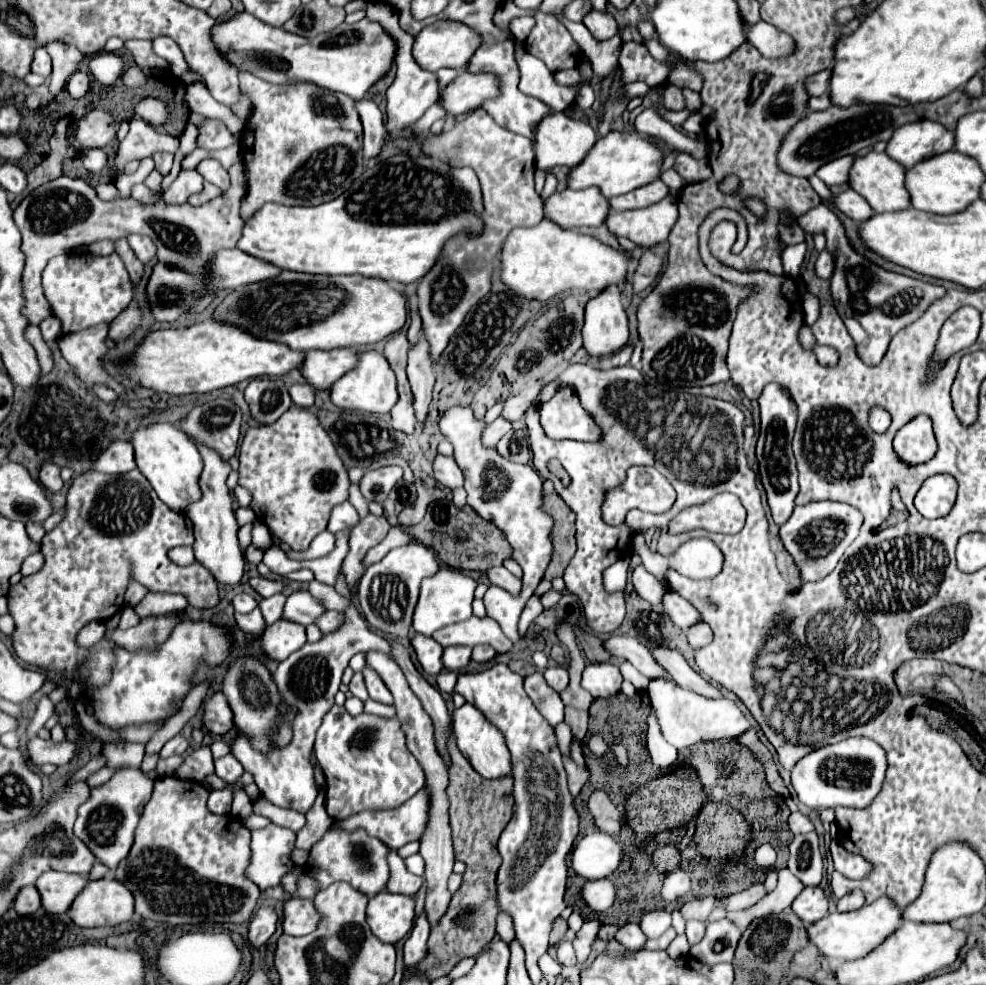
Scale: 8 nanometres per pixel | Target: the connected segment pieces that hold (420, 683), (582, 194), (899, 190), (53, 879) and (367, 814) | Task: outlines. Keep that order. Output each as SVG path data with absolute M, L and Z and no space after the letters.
M388 637L388 641L390 641L392 647L394 647L394 661L396 661L396 663L400 665L400 669L404 671L404 675L406 675L406 679L408 679L408 683L410 683L410 689L416 693L416 697L420 699L422 707L426 709L426 713L428 713L428 715L432 717L432 721L434 721L438 753L440 753L444 759L448 759L446 739L448 739L450 731L448 731L446 727L448 727L448 723L450 723L450 717L448 717L448 713L446 713L446 703L444 703L440 691L438 691L436 687L432 687L432 685L416 671L414 663L410 661L408 651L406 651L402 645L398 645L398 643L396 643L394 639L390 639L390 637Z
M598 187L566 189L544 201L544 215L564 229L600 227L610 215L610 201Z
M868 153L864 157L856 157L850 169L850 187L860 193L876 213L902 211L910 207L910 195L906 189L906 167L888 157L886 153Z
M48 871L42 873L36 881L36 887L42 895L42 907L48 913L68 913L74 899L82 893L88 879L84 875Z
M422 787L408 803L400 805L400 809L388 809L388 811L360 811L358 815L352 815L344 821L336 821L332 825L332 829L340 829L346 833L354 833L356 829L364 829L370 837L378 837L384 845L392 847L392 849L400 849L402 845L410 843L410 841L420 841L420 837L426 831L428 825L428 817L430 817L430 791L426 787Z

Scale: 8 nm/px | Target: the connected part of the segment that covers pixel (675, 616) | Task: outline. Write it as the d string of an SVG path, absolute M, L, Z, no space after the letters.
M666 591L666 595L664 595L664 611L672 617L672 621L682 631L686 631L692 625L702 621L698 609L690 601L686 601L684 597L680 597L678 593L672 593L672 591Z

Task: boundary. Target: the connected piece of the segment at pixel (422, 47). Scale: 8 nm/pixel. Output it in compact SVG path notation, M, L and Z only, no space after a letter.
M436 21L428 27L424 27L416 39L414 39L414 49L412 55L416 57L416 63L426 69L426 71L438 71L440 67L452 67L452 69L462 69L472 55L476 53L476 49L482 45L482 35L472 29L466 23L460 21Z

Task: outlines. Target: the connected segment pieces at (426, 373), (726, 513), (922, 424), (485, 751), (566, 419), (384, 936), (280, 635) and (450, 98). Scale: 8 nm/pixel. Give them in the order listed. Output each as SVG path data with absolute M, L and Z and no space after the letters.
M420 337L418 345L408 353L408 381L414 395L414 417L422 431L432 401L432 387L436 381L432 361L428 359L428 343L424 341L424 337Z
M720 493L708 503L686 507L668 525L670 535L680 535L692 529L710 533L740 533L746 521L746 509L732 493Z
M918 415L912 423L904 425L904 429L900 429L894 437L894 451L906 465L930 461L938 451L930 419Z
M466 703L460 709L454 709L452 715L454 727L452 733L458 741L458 747L462 751L462 755L470 761L470 765L486 779L498 779L498 777L508 777L512 775L512 757L510 751L506 747L504 735L484 717L482 711L478 711L474 705Z
M560 387L550 401L538 407L538 413L540 425L550 439L602 439L602 429L596 425L592 415L582 409L582 403L572 387Z
M380 891L370 897L366 919L372 933L382 943L400 941L414 925L414 897L396 895L390 891Z
M278 619L276 623L266 627L260 645L270 659L284 661L294 651L298 651L304 643L306 643L304 625L298 625L288 619Z
M462 73L442 95L442 107L450 115L466 115L484 107L488 99L500 95L500 77L496 73Z

